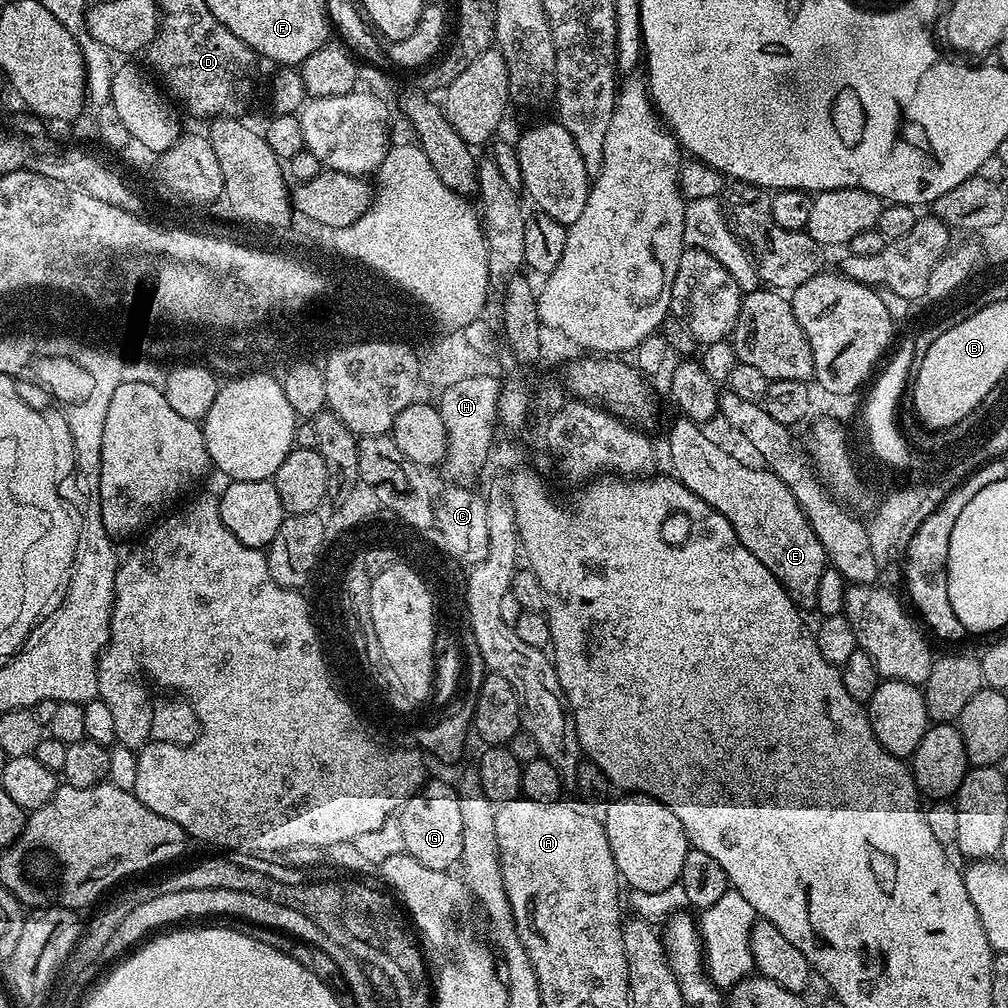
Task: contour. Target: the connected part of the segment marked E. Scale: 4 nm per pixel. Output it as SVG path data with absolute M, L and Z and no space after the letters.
M682 415L675 419L668 432L671 475L732 524L740 544L778 578L798 608L806 612L815 609L818 583L828 567L827 556L789 487L767 467L751 468L738 457L731 456L722 445L715 444L696 421Z

